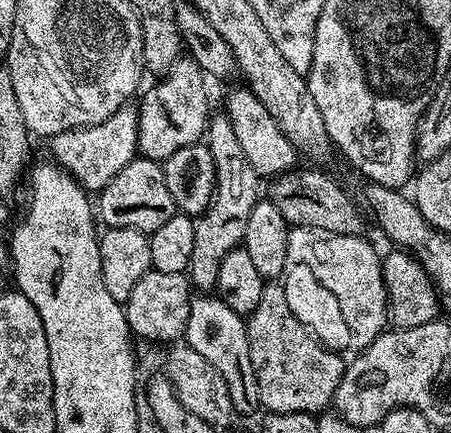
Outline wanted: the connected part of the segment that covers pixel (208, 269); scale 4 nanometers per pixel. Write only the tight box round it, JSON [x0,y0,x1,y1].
[187,114,262,293]

